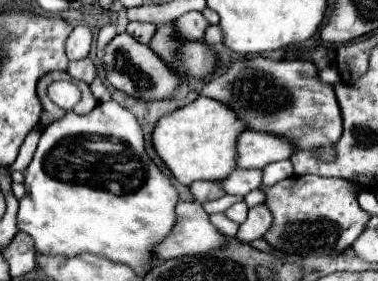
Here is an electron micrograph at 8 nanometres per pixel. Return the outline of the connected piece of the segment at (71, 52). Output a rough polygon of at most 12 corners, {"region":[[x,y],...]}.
{"region":[[76,25],[66,41],[70,61],[88,57],[92,31]]}

